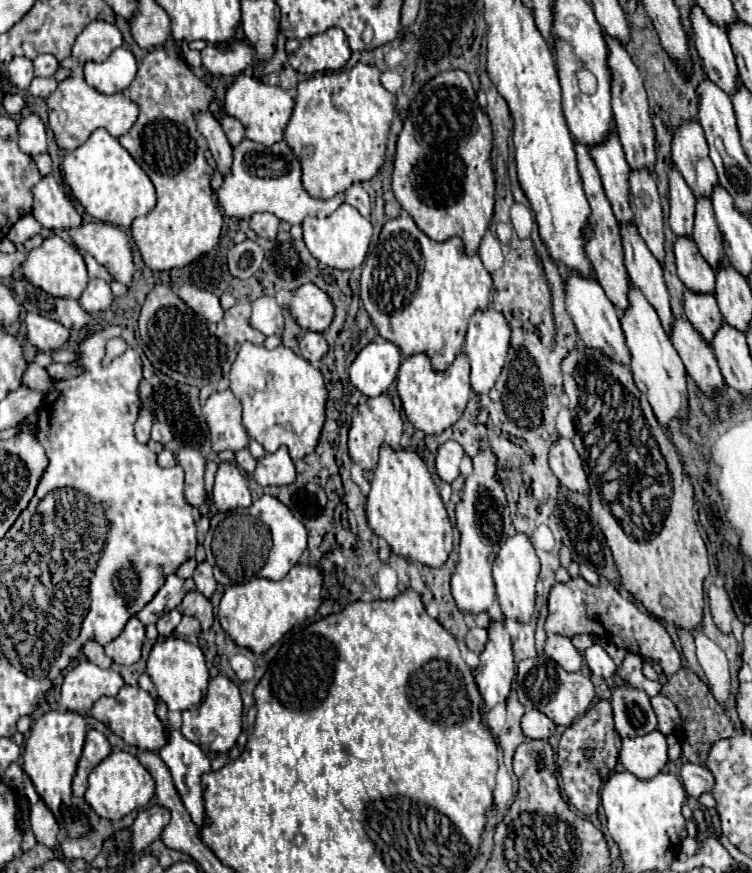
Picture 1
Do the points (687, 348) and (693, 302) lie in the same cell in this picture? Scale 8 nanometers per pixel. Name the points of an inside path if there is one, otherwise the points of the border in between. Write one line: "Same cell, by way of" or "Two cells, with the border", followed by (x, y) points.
Two cells, with the border (684, 314), (692, 322), (692, 325), (695, 325), (695, 328), (699, 330), (699, 332), (703, 334), (703, 336), (707, 338), (709, 342), (711, 342)

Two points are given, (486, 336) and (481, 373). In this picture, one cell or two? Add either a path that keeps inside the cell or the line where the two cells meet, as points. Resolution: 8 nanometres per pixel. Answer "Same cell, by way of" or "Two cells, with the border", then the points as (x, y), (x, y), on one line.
Same cell, by way of (486, 375)

